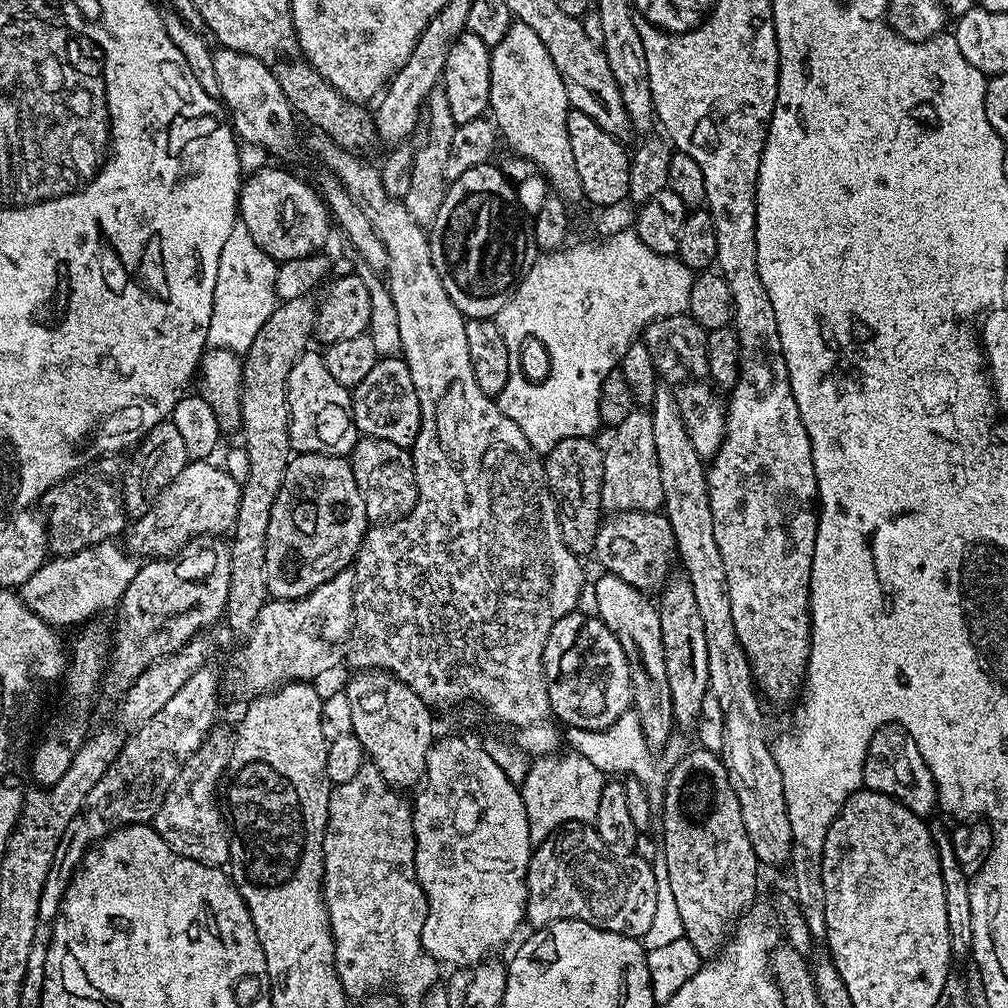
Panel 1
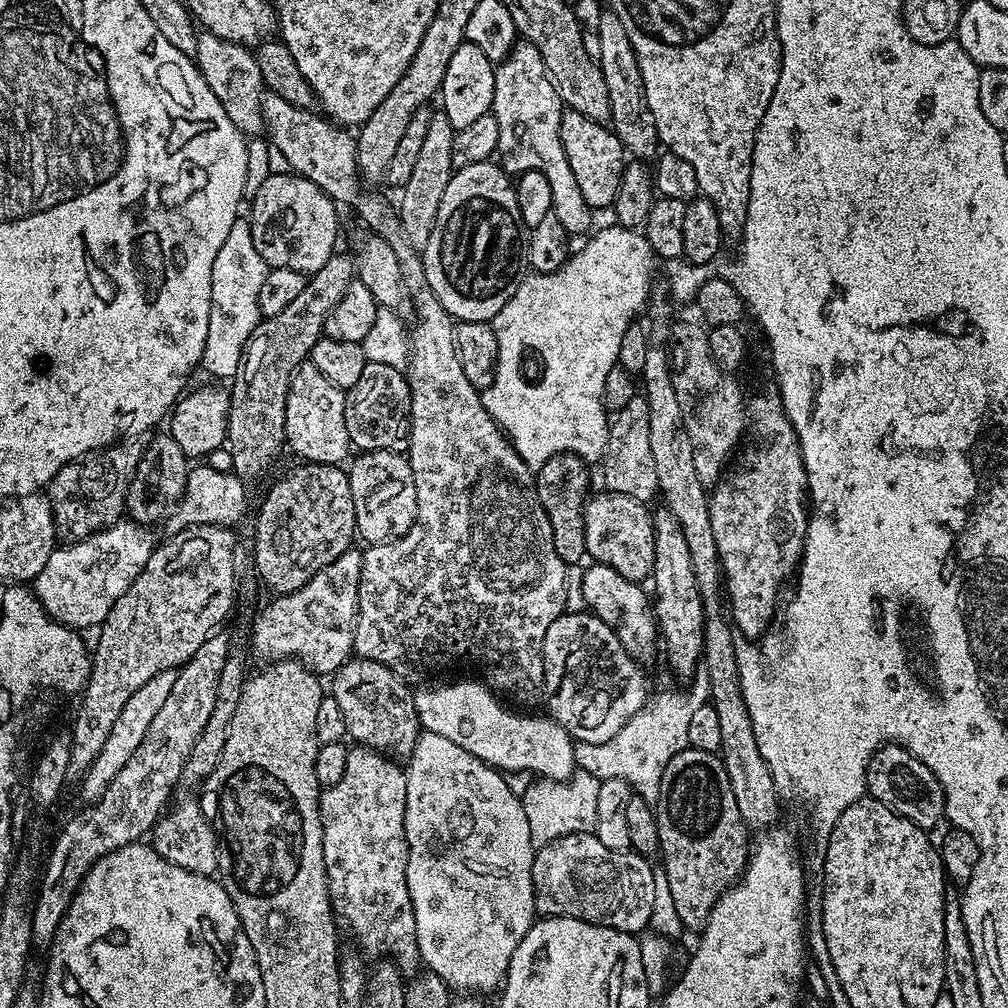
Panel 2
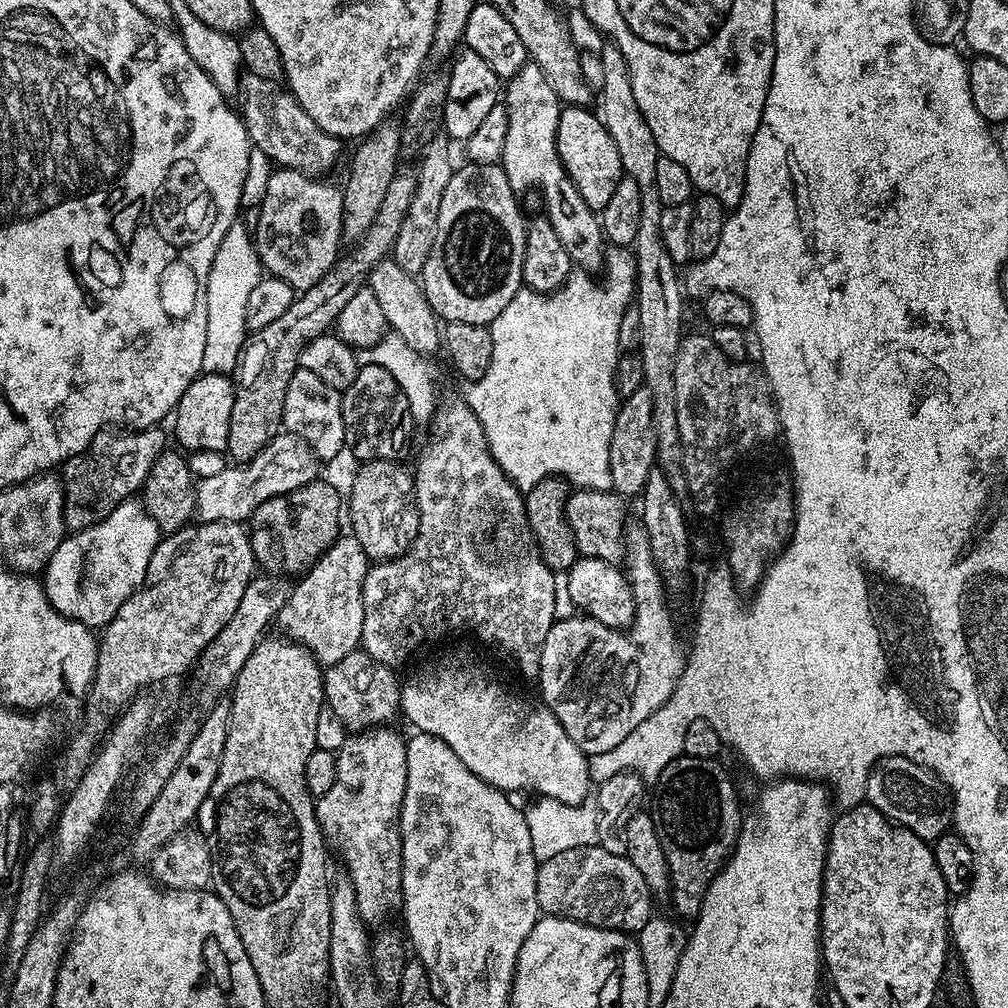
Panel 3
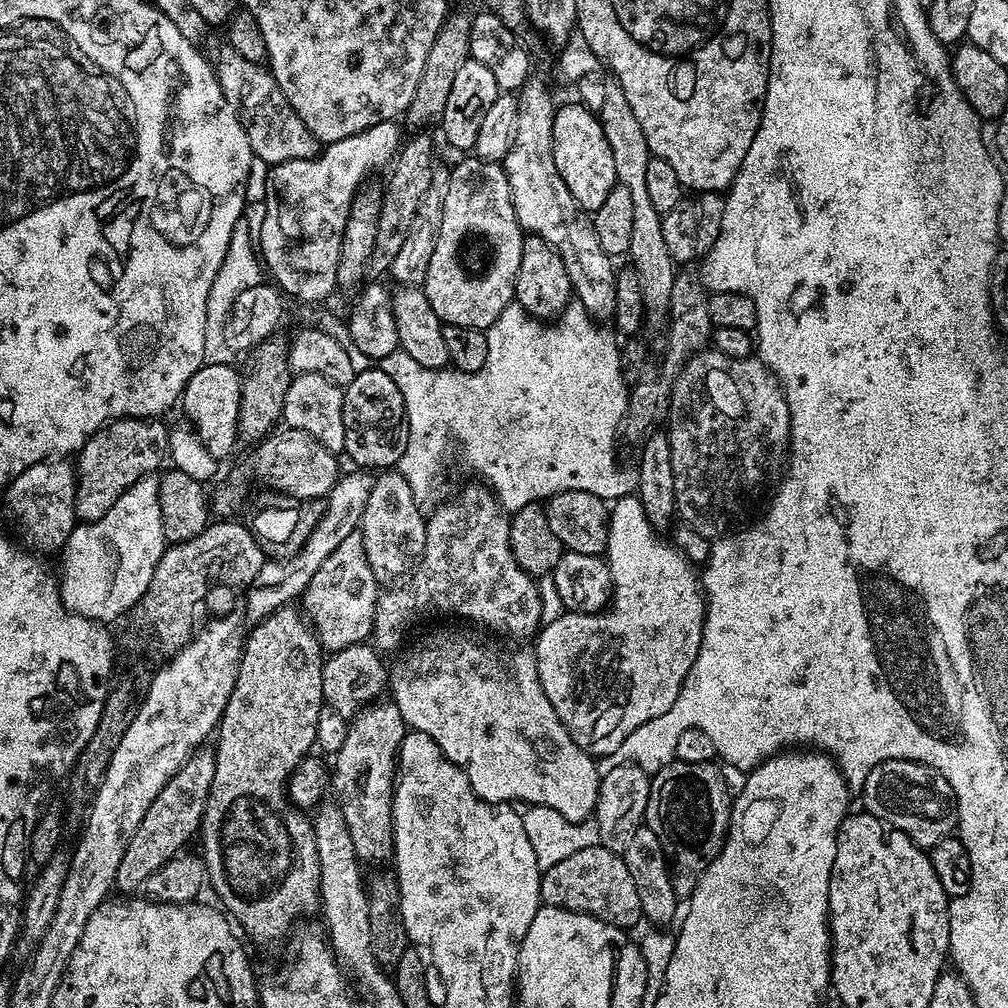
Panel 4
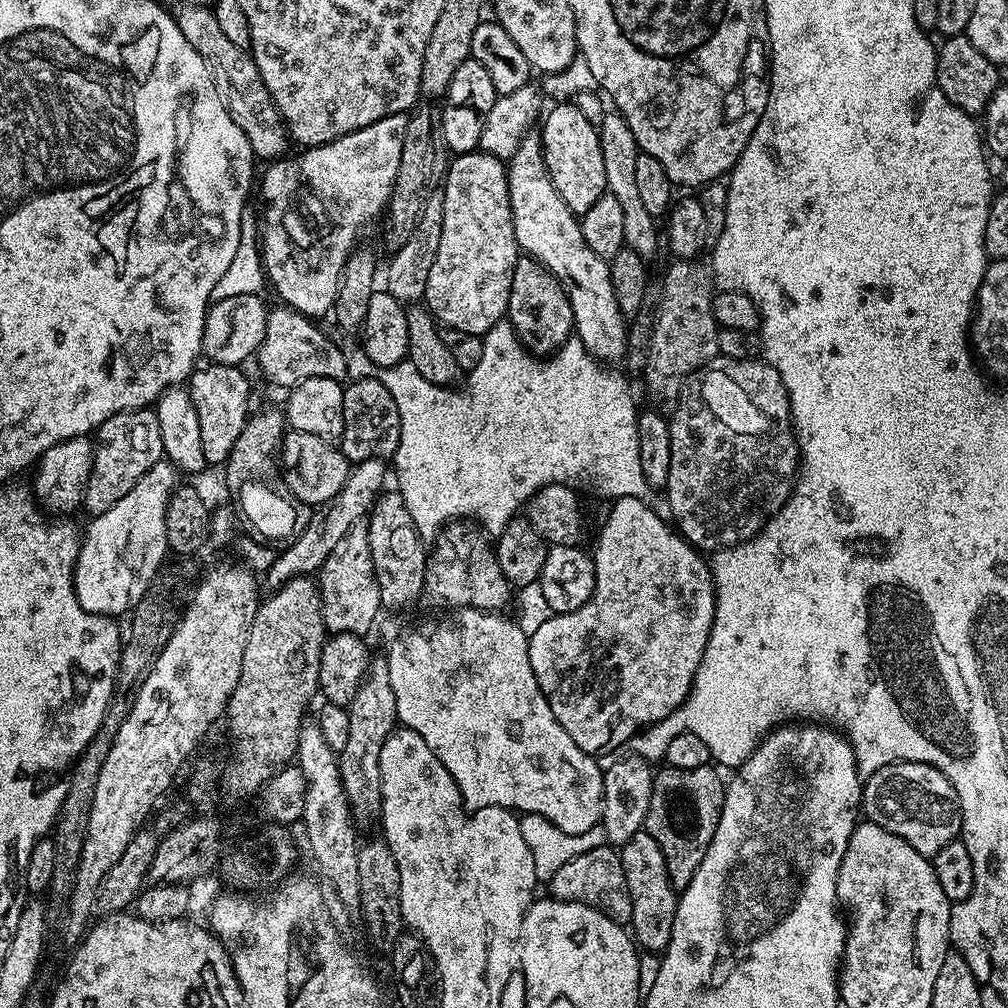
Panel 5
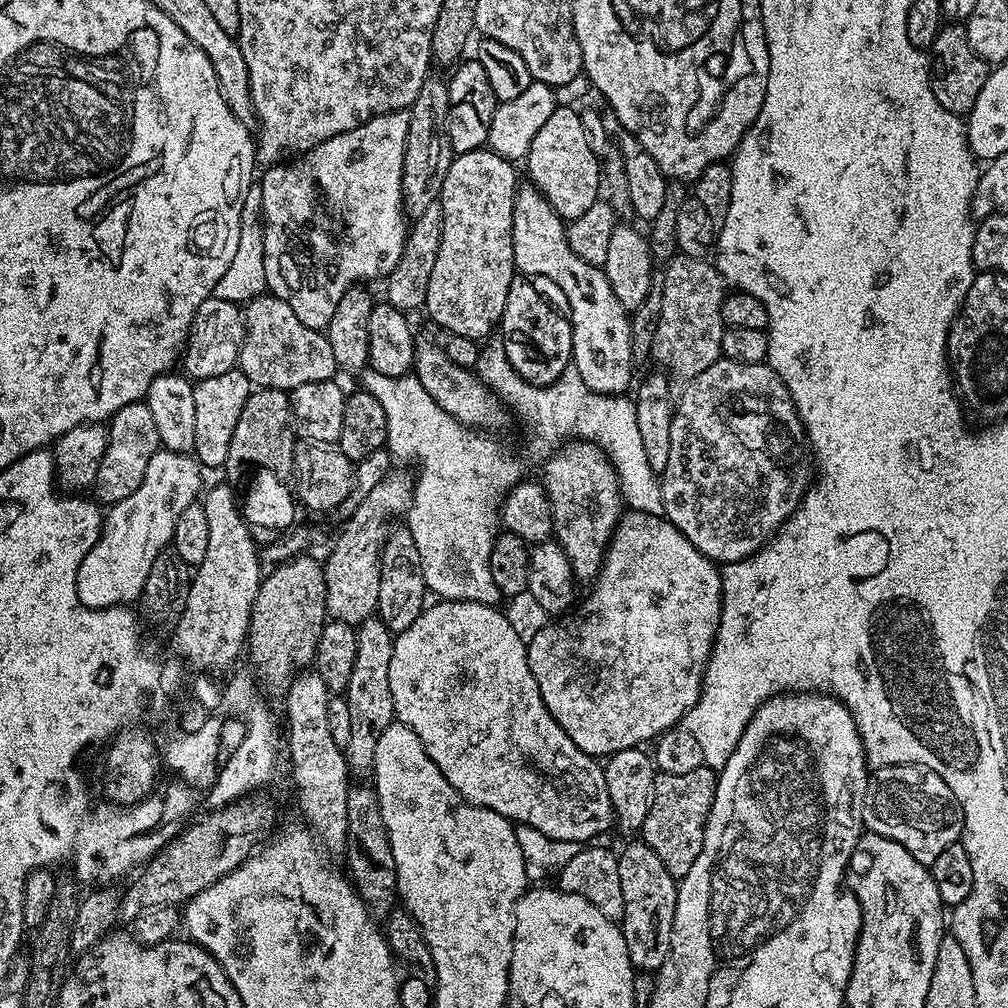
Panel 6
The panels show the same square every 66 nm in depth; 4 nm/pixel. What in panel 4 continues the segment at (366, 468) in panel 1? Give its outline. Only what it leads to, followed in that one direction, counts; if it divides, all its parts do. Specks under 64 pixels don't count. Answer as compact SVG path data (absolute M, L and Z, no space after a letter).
M384 470L373 479L370 498L366 498L366 510L362 510L359 532L364 535L366 562L374 570L381 585L391 585L399 576L407 577L424 554L426 542L426 516L416 503L410 490L410 482L398 470Z

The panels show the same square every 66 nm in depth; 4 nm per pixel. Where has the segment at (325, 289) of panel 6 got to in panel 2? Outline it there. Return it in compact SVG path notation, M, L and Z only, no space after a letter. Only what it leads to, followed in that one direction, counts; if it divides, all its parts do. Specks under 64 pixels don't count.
M287 175L268 176L256 196L250 200L254 246L269 268L313 274L334 254L338 204L305 176Z

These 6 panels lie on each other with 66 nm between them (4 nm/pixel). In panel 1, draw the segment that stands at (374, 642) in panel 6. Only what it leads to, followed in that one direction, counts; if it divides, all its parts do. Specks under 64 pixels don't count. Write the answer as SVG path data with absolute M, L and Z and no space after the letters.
M365 766L350 778L350 782L342 782L333 787L328 803L328 825L324 831L324 882L322 891L324 894L324 905L328 911L328 921L332 927L332 941L336 947L336 973L342 982L345 993L349 997L367 998L381 990L391 989L395 995L399 996L405 1005L419 1005L420 1001L432 988L437 987L442 971L441 965L422 944L422 926L426 922L428 913L428 903L424 897L424 891L418 881L416 881L416 871L414 870L414 854L416 853L416 843L414 842L414 826L412 825L412 810L409 801L403 800L401 793L382 778L382 774L375 766Z

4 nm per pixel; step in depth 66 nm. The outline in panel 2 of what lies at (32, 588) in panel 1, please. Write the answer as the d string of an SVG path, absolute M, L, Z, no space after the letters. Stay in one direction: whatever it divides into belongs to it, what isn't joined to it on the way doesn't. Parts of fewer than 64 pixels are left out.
M121 518L116 524L111 524L109 528L104 528L100 532L94 532L84 540L58 546L50 554L46 566L42 566L42 574L36 576L34 581L36 599L47 610L48 615L59 624L66 624L73 630L92 627L95 629L104 624L111 607L130 588L130 584L138 578L138 574L142 573L147 559L153 552L154 541L152 542L152 536L148 532L151 531L145 525L138 524L131 518Z

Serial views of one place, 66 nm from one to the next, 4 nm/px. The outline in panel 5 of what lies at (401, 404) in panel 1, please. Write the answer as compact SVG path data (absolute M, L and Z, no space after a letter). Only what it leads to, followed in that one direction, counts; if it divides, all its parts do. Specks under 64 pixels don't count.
M379 377L351 381L343 394L343 434L338 446L349 463L389 459L395 455L401 437L401 419L394 398L382 386Z

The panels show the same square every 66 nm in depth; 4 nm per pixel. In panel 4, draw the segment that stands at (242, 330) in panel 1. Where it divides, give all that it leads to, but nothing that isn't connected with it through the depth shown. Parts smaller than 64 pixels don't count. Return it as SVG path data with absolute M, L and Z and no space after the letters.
M240 219L230 234L230 246L226 248L226 258L222 258L222 266L218 266L218 274L214 274L214 286L210 286L210 294L206 302L206 346L204 359L209 364L227 364L233 358L234 349L228 343L228 313L237 307L242 290L250 290L250 286L261 283L262 260L258 255L258 244L254 232L248 229L247 219Z

